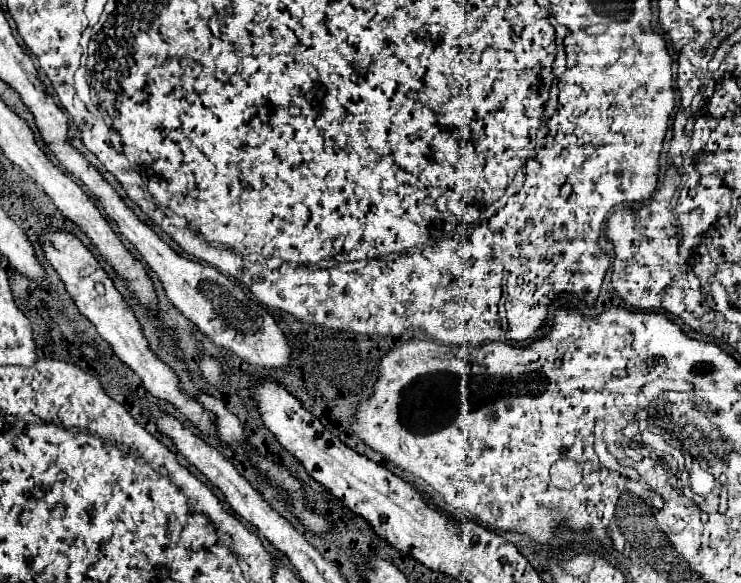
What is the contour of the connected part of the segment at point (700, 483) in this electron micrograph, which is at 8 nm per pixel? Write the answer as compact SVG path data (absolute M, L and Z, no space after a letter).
M703 471L702 474L690 474L690 487L695 494L701 496L708 494L716 484L715 478L707 471Z

